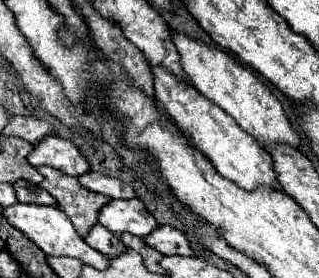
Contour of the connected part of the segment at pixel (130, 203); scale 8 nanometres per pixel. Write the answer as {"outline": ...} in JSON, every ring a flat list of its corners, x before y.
{"outline":[[110,199,100,209,98,221,112,233,132,233,138,237,158,227,140,199]]}

